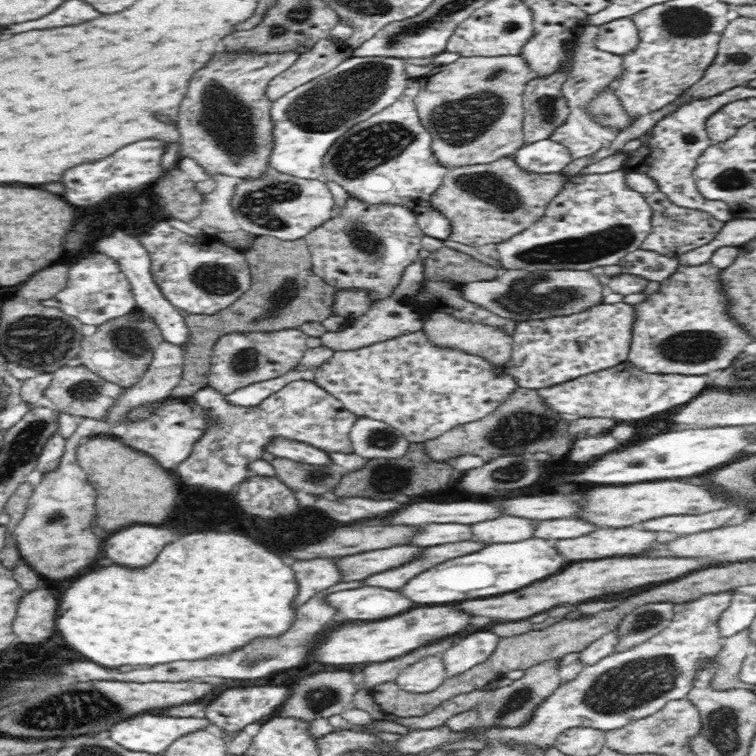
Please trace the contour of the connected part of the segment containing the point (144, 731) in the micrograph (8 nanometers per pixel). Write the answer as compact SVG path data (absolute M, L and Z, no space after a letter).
M142 714L110 726L110 738L132 752L161 754L179 735L205 728L206 718L178 718L160 714Z

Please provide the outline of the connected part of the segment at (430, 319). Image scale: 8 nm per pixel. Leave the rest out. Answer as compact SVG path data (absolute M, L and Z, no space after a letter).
M433 312L427 315L423 329L428 331L429 338L434 343L441 343L442 346L454 346L462 350L469 351L470 354L482 355L492 362L501 363L510 360L513 353L514 337L512 332L508 332L505 326L492 326L485 322L474 322L464 320L457 315L446 312Z

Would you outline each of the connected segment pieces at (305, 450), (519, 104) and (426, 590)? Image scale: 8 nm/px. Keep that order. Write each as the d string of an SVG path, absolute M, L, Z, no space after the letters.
M272 436L264 444L262 452L310 464L324 464L329 462L326 451L320 450L307 442L290 440L283 436Z
M506 54L459 57L420 80L414 105L422 126L432 137L430 149L438 165L444 169L490 165L522 148L523 92L532 76L535 72L522 55Z
M528 538L522 542L510 544L490 544L474 554L466 554L454 560L448 560L418 578L412 578L408 584L400 588L402 596L414 604L450 604L484 596L498 596L504 592L514 592L532 582L512 582L512 580L542 580L554 572L558 572L566 562L558 556L556 550L550 550L550 544L544 540Z

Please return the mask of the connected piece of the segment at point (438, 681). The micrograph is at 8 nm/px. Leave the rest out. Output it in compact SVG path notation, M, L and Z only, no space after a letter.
M438 656L422 658L416 664L401 670L396 681L404 690L412 693L436 690L448 678L444 664Z

